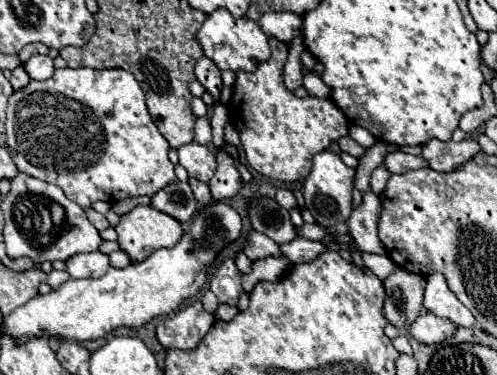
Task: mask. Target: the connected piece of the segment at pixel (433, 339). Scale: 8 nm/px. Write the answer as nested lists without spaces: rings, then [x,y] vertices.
[[[432,313],[420,315],[420,319],[416,319],[412,325],[408,325],[408,333],[426,345],[434,345],[434,343],[442,343],[446,339],[450,339],[456,331],[456,325],[448,319],[436,317]]]

